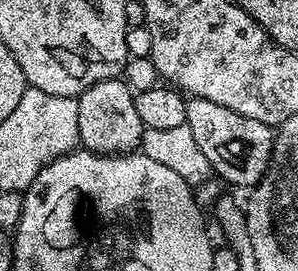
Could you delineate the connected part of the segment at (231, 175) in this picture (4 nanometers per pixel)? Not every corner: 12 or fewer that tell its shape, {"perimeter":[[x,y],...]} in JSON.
{"perimeter":[[191,97],[186,125],[227,186],[268,171],[275,130]]}

